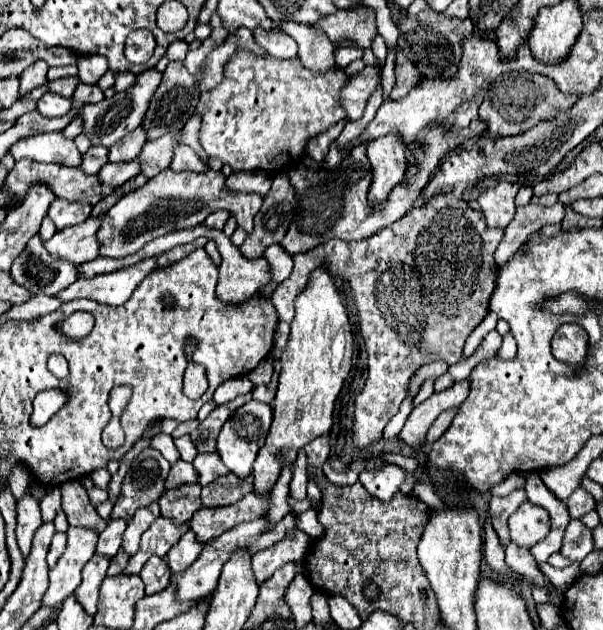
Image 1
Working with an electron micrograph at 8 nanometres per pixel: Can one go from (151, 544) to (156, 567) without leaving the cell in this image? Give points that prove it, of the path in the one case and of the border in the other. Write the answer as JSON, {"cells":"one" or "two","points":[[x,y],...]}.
{"cells":"two","points":[[139,575],[140,571],[142,570],[142,567],[144,567],[146,561],[148,561],[150,557],[166,557]]}

